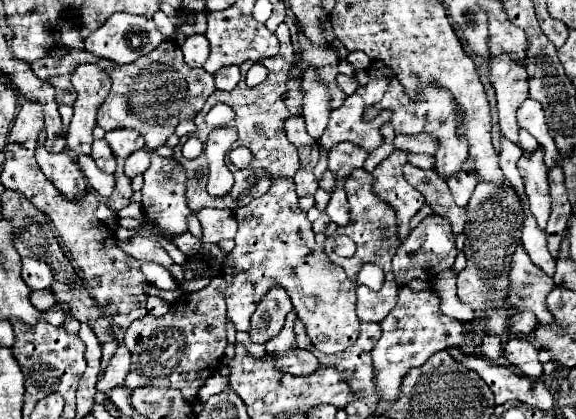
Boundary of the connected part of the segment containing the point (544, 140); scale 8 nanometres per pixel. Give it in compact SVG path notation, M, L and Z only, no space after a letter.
M531 98L527 102L523 102L523 106L519 106L517 118L519 118L519 126L529 130L537 138L539 146L545 152L545 164L549 168L555 168L559 150L557 150L557 146L549 134L549 128L545 124L545 116L543 116L543 108L539 106L539 102L535 102Z

